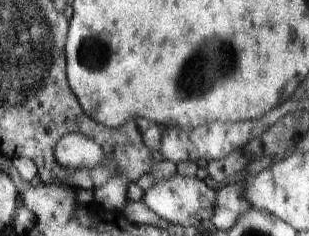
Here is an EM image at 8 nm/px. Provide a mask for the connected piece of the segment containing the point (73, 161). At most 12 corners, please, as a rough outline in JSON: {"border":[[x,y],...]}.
{"border":[[83,135],[59,141],[57,158],[71,169],[104,162],[103,151]]}

